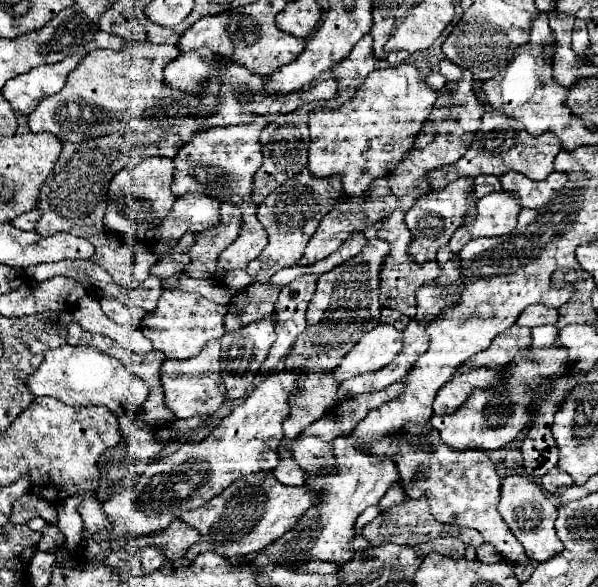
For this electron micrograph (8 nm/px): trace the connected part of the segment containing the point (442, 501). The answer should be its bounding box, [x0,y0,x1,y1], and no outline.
[369,424,531,566]

